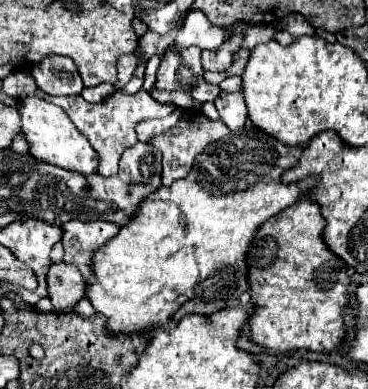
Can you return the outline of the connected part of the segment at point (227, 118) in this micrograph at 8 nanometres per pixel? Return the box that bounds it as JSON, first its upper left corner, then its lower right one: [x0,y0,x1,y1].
[215,91,247,129]

